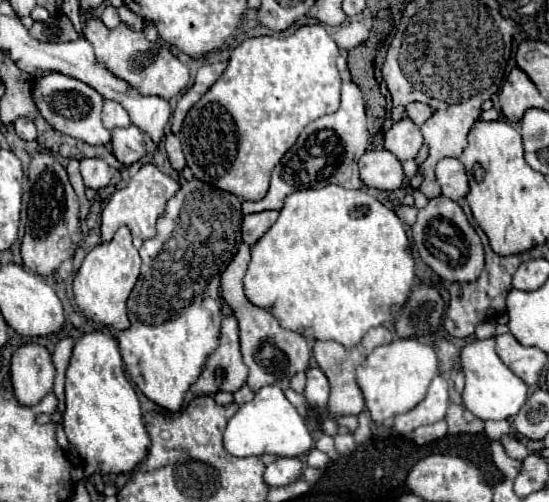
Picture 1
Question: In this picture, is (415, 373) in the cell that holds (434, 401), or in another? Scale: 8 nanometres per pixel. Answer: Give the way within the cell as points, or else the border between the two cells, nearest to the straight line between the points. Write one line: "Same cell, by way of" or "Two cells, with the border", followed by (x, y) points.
Two cells, with the border (389, 425), (393, 422), (393, 418), (396, 415), (411, 411), (426, 397), (427, 390), (434, 377), (437, 377), (441, 372)

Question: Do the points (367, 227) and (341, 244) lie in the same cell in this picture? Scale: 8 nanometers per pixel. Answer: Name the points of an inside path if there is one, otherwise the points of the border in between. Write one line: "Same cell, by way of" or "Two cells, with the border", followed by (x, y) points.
Same cell, by way of (356, 237)

